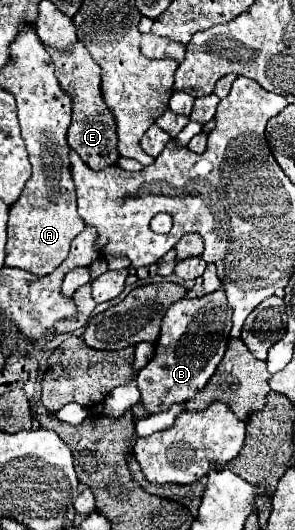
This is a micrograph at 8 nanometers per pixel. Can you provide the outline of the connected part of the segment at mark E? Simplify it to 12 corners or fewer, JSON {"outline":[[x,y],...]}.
{"outline":[[83,44],[49,52],[73,96],[69,148],[93,170],[119,158],[101,68]]}

